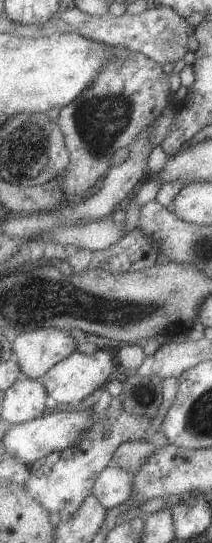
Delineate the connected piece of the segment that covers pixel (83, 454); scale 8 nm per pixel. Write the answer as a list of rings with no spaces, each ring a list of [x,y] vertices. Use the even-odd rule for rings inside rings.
[[[106,389],[100,401],[94,405],[93,416],[94,426],[87,431],[79,446],[57,451],[37,461],[32,465],[32,477],[24,483],[34,501],[39,502],[49,512],[58,511],[65,522],[76,517],[85,501],[94,493],[97,478],[105,469],[114,465],[117,451],[126,442],[143,440],[143,435],[149,431],[152,421],[149,417],[138,417],[127,411],[123,399],[111,395]]]

